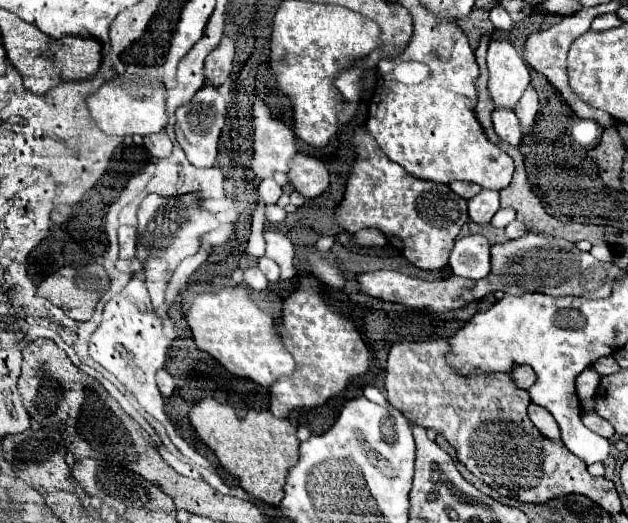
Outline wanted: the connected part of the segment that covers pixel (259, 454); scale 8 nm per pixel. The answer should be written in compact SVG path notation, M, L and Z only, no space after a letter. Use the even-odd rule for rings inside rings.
M215 398L199 400L189 412L189 420L201 442L215 452L221 466L239 480L245 492L279 506L289 468L299 458L299 440L289 420L275 418L269 410L249 410L245 418L237 418L231 404L221 404Z

